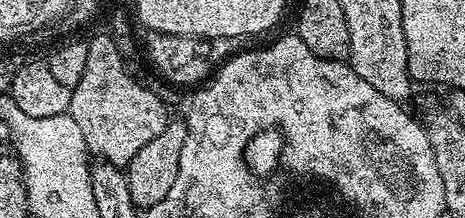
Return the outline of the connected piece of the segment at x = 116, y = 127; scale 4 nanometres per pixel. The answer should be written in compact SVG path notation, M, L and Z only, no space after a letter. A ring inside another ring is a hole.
M101 31L88 38L87 71L73 88L69 116L79 123L85 147L94 158L110 161L113 165L128 166L142 147L147 147L159 131L169 126L171 114L165 110L165 101L156 97L140 80L136 81L127 70L108 32Z

